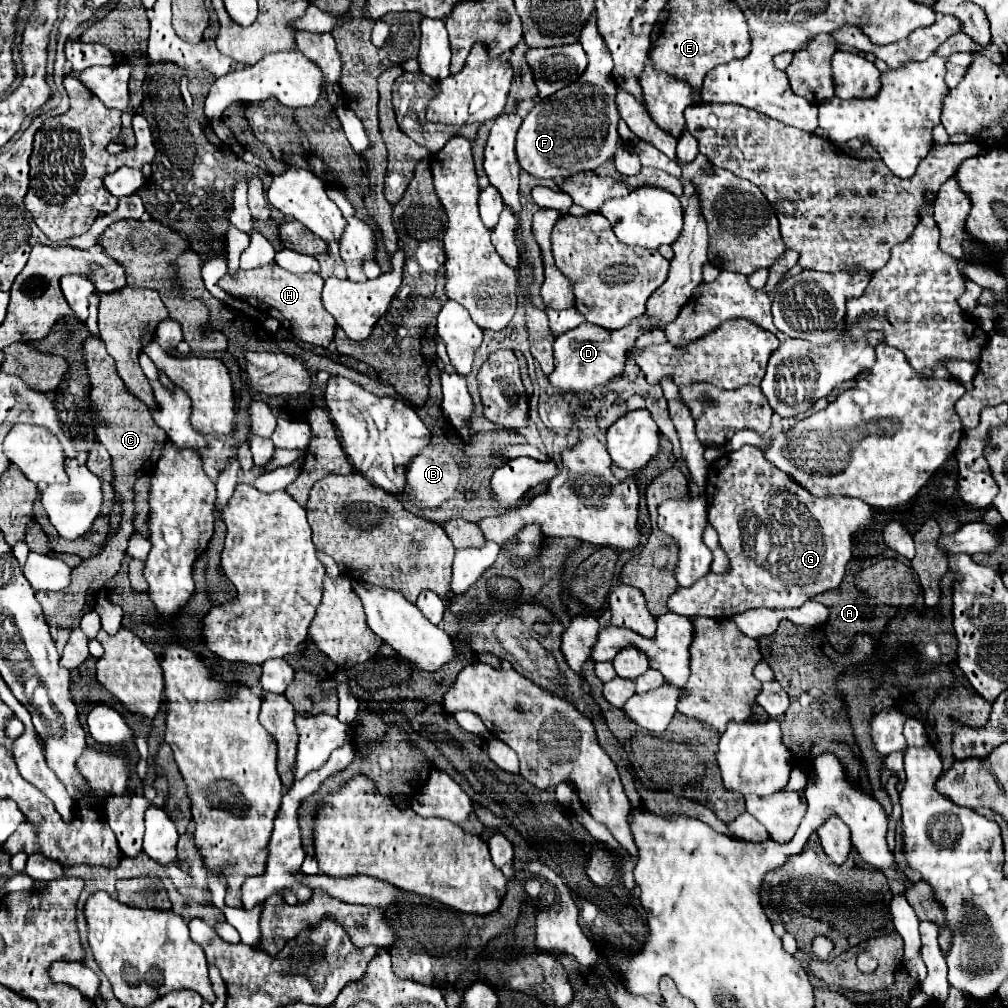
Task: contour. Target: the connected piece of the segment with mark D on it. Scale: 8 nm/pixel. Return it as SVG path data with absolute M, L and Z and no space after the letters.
M645 316L633 320L629 326L617 330L617 332L607 332L605 328L597 328L593 324L581 324L575 330L569 330L561 336L555 338L553 344L553 354L555 354L555 370L549 374L549 380L553 386L571 390L571 392L581 392L581 390L591 390L599 384L607 384L611 378L619 376L625 366L625 352L629 346L635 344L637 336L643 334L645 328Z

